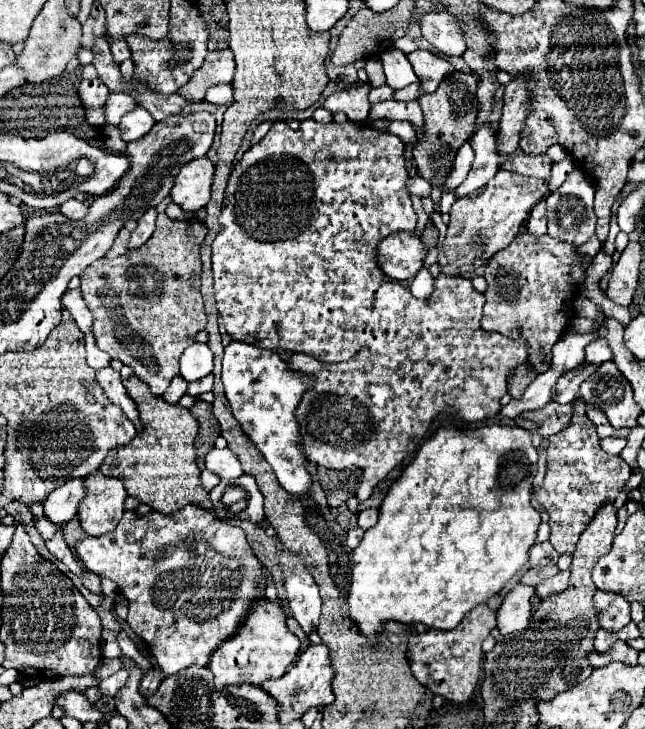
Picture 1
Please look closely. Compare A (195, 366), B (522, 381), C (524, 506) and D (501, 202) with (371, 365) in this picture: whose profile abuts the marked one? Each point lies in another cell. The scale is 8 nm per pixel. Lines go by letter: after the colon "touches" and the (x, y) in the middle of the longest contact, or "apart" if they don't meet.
A: apart
B: touches (513, 373)
C: touches (424, 441)
D: touches (450, 275)

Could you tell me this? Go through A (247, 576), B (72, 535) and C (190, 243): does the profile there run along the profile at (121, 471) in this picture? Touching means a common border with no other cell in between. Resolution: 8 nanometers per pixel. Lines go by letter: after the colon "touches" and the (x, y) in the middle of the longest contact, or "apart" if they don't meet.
A: touches (182, 508)
B: apart
C: touches (142, 380)

